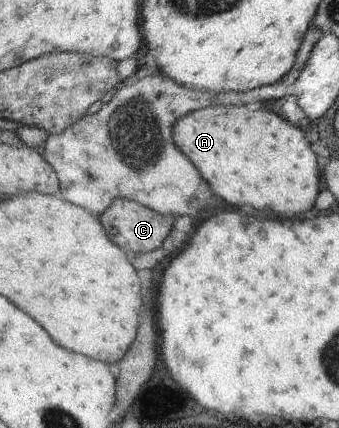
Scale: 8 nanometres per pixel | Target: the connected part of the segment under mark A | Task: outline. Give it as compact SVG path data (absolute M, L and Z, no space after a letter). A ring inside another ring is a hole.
M212 106L185 115L173 132L175 143L214 187L213 193L234 207L248 205L274 217L294 217L308 211L318 195L316 155L310 151L302 131L274 113L246 106Z

